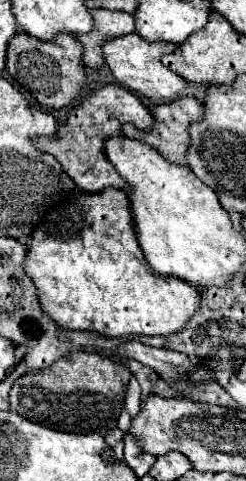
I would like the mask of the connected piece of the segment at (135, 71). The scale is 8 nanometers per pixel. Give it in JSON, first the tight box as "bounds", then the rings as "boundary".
{"bounds":[103,32,185,102],"boundary":[[[131,32],[129,36],[119,36],[119,38],[107,40],[103,44],[103,56],[105,56],[105,62],[111,70],[111,74],[115,76],[115,80],[121,86],[125,86],[133,92],[139,92],[155,102],[161,102],[161,100],[173,100],[173,98],[181,96],[181,92],[185,88],[185,80],[161,64],[161,56],[167,52],[173,52],[173,48],[175,48],[175,44],[145,42],[137,32]]]}

